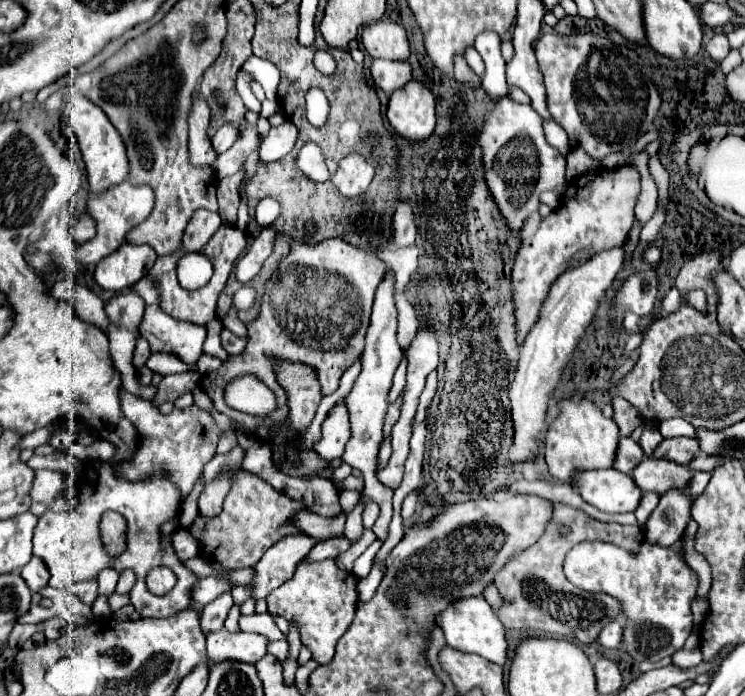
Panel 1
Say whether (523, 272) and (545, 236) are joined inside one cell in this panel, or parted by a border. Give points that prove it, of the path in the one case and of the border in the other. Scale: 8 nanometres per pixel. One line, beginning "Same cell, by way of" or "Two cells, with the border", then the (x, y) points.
Same cell, by way of (532, 256)

